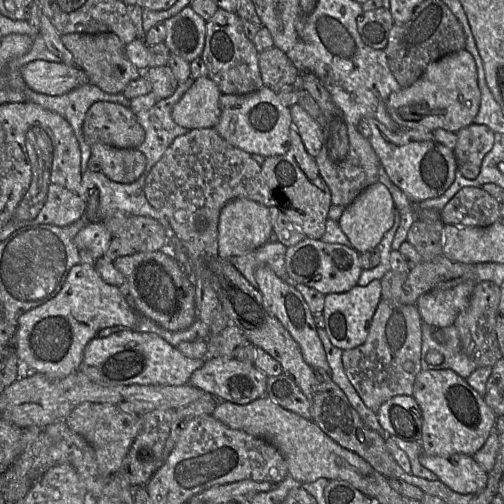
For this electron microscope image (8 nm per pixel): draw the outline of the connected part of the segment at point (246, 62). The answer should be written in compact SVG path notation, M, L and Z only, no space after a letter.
M217 9L214 16L206 21L206 35L201 60L209 77L223 95L247 95L264 86L258 66L259 52L244 34L240 18L236 13Z

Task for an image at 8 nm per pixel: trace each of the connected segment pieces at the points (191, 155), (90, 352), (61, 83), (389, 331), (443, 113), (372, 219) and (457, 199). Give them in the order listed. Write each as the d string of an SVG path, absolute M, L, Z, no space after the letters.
M215 128L188 130L177 137L165 151L161 159L148 172L144 194L150 205L159 211L170 223L171 236L182 245L190 259L188 276L195 289L197 319L210 325L216 315L220 301L210 282L207 260L218 257L218 226L223 207L236 198L246 198L267 208L276 207L270 189L261 171L261 166L247 152L226 142Z
M125 329L107 337L95 337L85 347L80 370L93 382L102 386L172 385L189 383L191 374L207 359L193 359L183 355L152 332Z
M34 60L20 69L27 86L40 94L60 96L89 83L85 72L63 62Z
M380 300L366 341L356 348L343 350L342 362L345 372L365 405L377 412L380 406L398 395L413 395L414 382L421 369L422 324L420 313L415 305Z
M460 50L430 63L415 83L392 93L388 97L386 108L401 130L418 129L433 132L441 128L456 133L473 123L479 112L480 102L481 92L478 86L476 63L468 51Z
M382 183L367 187L349 206L344 208L338 224L358 253L375 250L386 232L393 226L396 207L392 195Z
M464 187L440 212L444 225L486 228L499 222L500 202L482 188Z

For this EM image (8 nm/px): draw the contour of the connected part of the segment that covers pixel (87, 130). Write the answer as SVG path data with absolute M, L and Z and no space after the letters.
M96 102L86 113L83 135L89 145L101 143L119 149L137 149L145 131L130 109L115 102Z

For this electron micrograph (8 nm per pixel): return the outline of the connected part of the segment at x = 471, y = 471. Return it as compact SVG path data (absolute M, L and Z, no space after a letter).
M422 452L419 461L456 493L477 495L486 488L488 472L472 455L430 456Z

